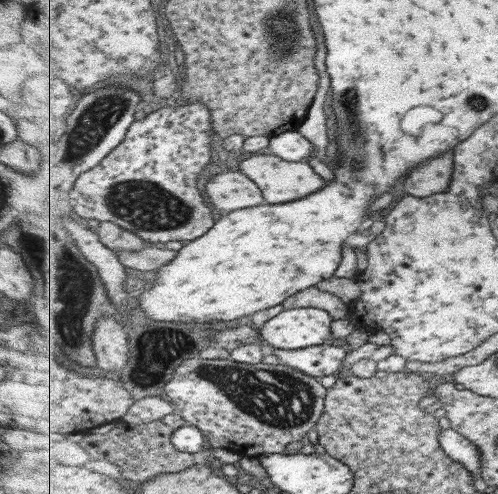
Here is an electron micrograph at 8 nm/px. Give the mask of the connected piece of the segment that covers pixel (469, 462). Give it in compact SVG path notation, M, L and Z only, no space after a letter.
M454 429L443 430L441 445L444 451L457 462L466 466L473 473L482 471L482 456L477 445Z

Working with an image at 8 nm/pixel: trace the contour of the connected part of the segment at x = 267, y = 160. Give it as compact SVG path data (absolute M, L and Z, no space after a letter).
M268 151L253 154L251 157L243 159L240 164L234 166L247 176L250 176L262 189L263 196L269 204L283 204L291 200L305 198L309 194L319 192L327 182L309 166L307 160L299 162L289 162L279 156L275 156Z

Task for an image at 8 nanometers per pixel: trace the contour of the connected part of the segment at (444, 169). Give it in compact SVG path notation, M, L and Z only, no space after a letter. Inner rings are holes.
M454 151L429 159L411 170L403 182L405 195L426 198L448 190L454 173Z

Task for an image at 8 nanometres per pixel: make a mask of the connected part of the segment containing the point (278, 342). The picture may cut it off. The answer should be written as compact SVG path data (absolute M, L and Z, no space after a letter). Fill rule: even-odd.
M321 308L284 310L259 328L264 344L297 350L333 341L333 316Z

